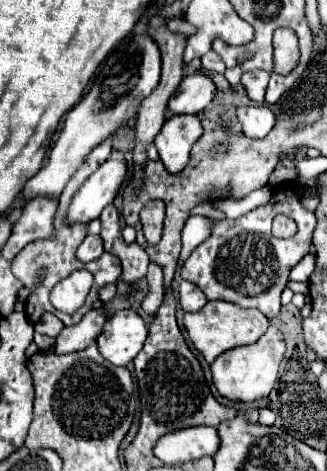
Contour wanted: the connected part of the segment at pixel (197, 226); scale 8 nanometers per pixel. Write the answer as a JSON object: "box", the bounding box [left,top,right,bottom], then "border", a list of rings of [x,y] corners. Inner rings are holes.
{"box":[178,215,211,267],"border":[[[193,215],[186,221],[181,233],[182,249],[178,266],[182,267],[193,249],[207,239],[211,234],[211,223],[207,217]]]}

